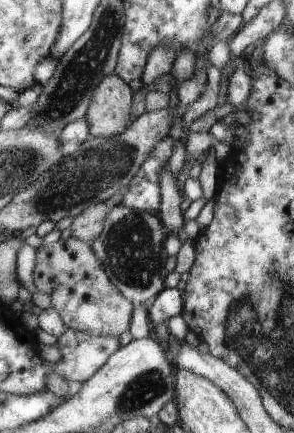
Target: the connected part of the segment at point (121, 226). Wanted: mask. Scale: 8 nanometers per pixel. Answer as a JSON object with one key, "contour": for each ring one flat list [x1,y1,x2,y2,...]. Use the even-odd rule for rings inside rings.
{"contour":[[122,203,113,207,105,220,104,232,93,242,111,281,134,305,153,301,165,288,163,243,167,229,158,214,139,211]]}

